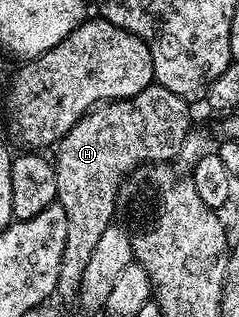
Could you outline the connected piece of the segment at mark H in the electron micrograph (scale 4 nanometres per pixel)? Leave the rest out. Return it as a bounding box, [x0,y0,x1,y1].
[56,83,191,301]

